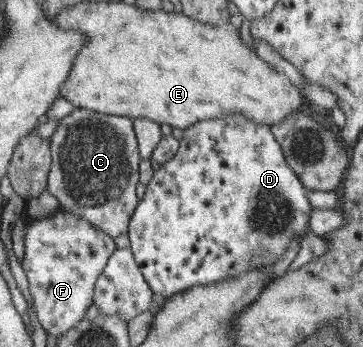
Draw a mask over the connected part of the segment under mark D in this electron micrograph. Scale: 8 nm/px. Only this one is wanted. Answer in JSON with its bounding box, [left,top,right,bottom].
[128,113,312,298]

